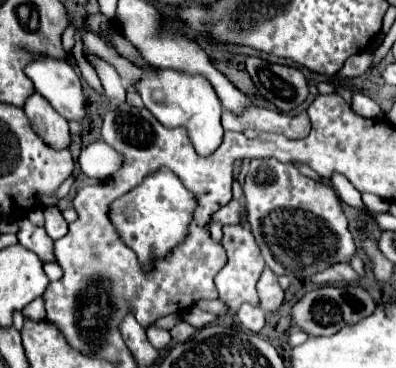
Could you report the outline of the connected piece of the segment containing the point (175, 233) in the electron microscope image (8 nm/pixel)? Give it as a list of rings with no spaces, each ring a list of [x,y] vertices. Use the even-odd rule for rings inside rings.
[[[160,169],[158,173],[148,175],[136,189],[116,199],[110,207],[110,219],[124,243],[136,251],[142,269],[150,271],[156,259],[162,259],[170,253],[170,249],[184,241],[194,207],[196,201],[180,183],[180,179],[168,169]]]

